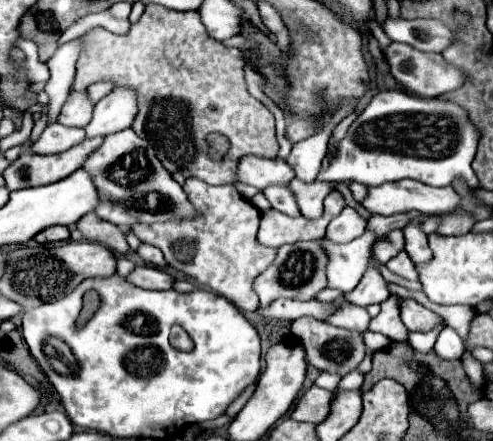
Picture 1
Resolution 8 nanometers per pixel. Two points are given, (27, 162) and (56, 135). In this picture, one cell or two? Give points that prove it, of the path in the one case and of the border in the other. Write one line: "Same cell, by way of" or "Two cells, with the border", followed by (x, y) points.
Two cells, with the border (28, 149), (29, 152), (42, 156), (63, 153), (87, 138)

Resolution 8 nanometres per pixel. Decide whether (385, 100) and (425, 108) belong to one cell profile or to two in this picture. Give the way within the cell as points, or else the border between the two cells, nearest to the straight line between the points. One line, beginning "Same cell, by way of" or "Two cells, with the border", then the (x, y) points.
Same cell, by way of (406, 104)

